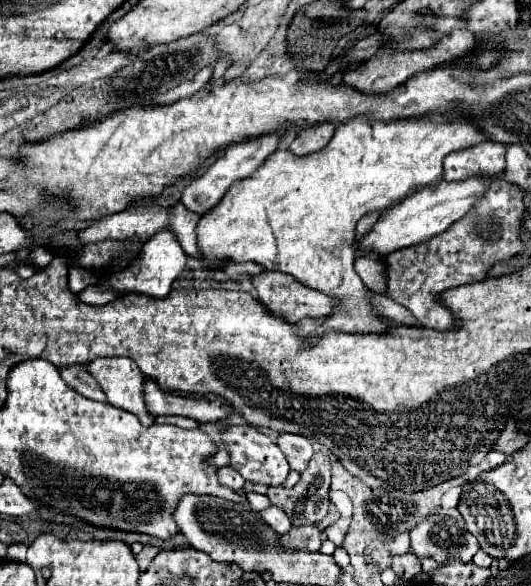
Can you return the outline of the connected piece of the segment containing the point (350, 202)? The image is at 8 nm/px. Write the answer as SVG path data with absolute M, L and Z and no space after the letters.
M454 106L450 112L428 114L426 118L398 118L390 122L366 122L366 118L352 118L350 122L336 128L332 140L318 152L308 156L290 154L290 150L276 150L266 162L244 182L234 184L222 202L206 212L198 224L198 246L210 264L222 260L234 262L258 262L266 270L276 270L294 276L298 282L316 288L324 294L338 296L340 304L334 314L328 316L320 330L310 336L318 336L326 330L346 332L380 332L390 320L380 318L372 312L366 298L366 286L354 270L354 226L368 212L382 212L402 198L412 188L428 186L440 180L444 174L444 158L450 152L470 148L486 140L486 132Z

